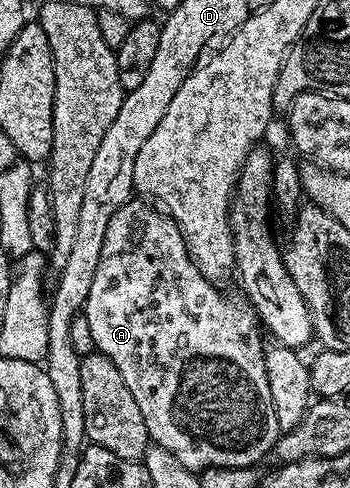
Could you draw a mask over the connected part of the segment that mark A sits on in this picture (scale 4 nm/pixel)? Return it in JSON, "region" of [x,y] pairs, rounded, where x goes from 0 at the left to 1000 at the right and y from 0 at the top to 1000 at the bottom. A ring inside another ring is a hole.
{"region":[[[380,406],[334,430],[326,447],[314,447],[314,463],[303,463],[303,490],[291,496],[280,553],[269,553],[269,580],[257,584],[257,602],[234,633],[234,645],[254,656],[257,682],[266,684],[274,719],[314,734],[326,750],[337,750],[337,766],[349,766],[349,777],[360,783],[360,793],[371,797],[371,807],[383,807],[383,824],[394,824],[394,840],[406,840],[406,857],[417,857],[417,881],[431,908],[471,918],[486,930],[497,930],[520,953],[551,963],[709,959],[717,951],[737,949],[763,926],[769,932],[806,891],[794,873],[794,848],[783,848],[760,719],[754,721],[754,705],[743,699],[749,664],[734,650],[731,633],[709,621],[706,613],[671,615],[663,607],[629,607],[617,588],[609,576],[591,574],[577,564],[549,527],[537,523],[537,506],[526,502],[526,484],[489,443],[409,408]]]}

